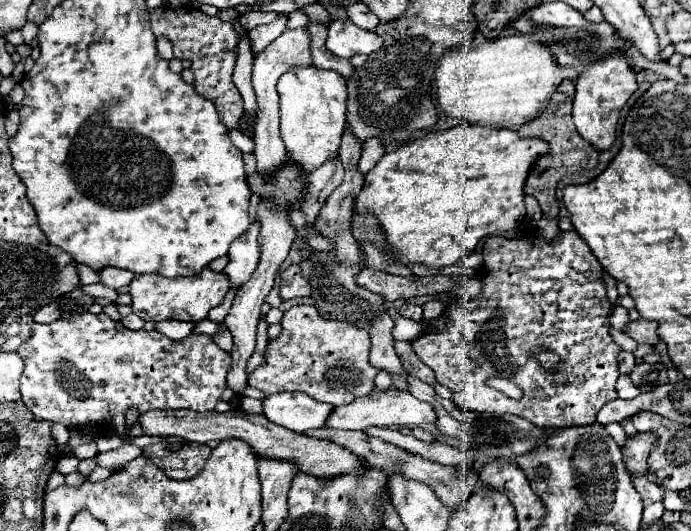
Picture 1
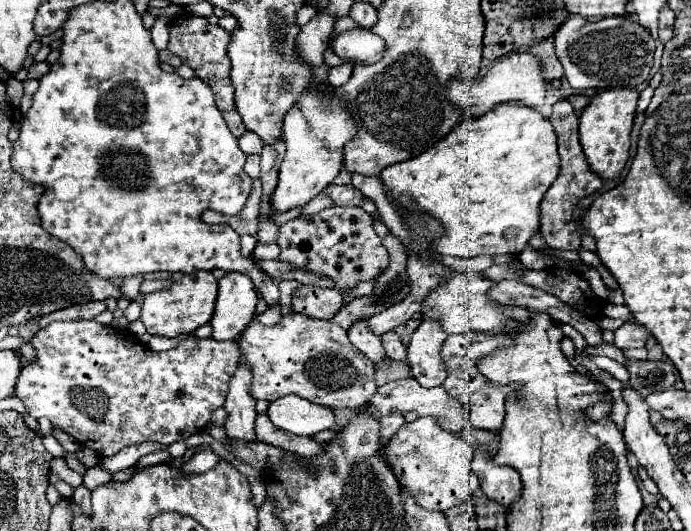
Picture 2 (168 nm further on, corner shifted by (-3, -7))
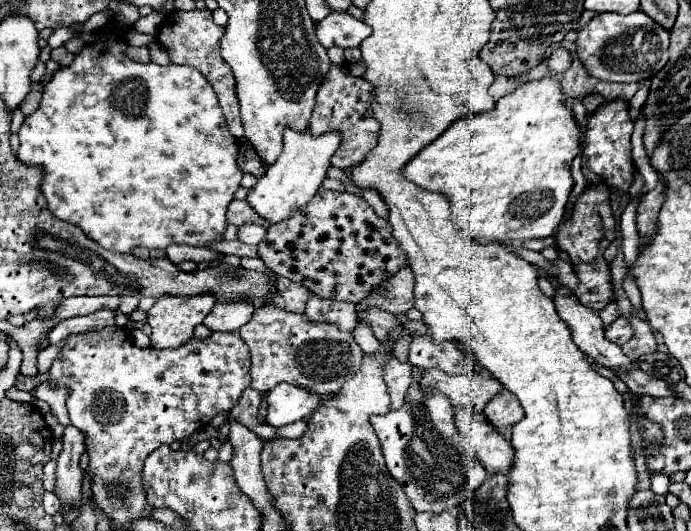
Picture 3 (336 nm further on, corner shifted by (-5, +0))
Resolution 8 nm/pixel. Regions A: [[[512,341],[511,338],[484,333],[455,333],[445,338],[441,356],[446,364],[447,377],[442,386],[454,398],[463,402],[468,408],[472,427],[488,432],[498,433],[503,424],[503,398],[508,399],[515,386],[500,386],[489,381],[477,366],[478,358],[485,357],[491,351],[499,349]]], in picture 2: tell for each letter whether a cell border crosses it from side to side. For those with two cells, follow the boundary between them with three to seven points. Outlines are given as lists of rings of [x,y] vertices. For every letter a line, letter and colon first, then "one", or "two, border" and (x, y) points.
A: one

